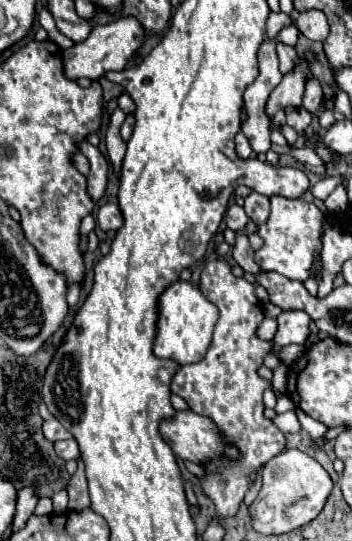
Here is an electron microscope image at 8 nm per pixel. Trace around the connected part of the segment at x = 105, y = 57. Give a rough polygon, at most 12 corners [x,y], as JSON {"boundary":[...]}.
{"boundary":[[134,17],[62,51],[72,81],[122,71],[146,39]]}

